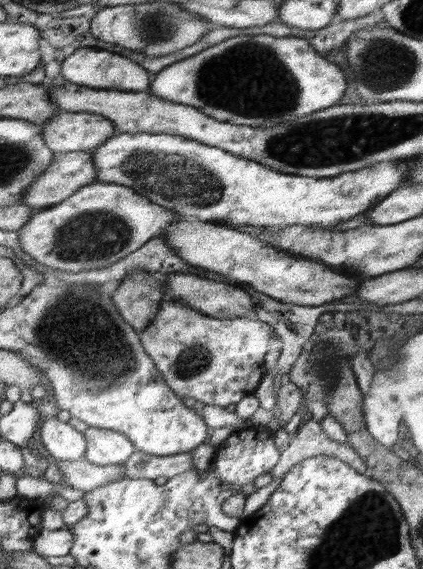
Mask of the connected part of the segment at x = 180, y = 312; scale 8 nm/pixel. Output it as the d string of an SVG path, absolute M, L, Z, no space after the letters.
M164 297L158 315L139 333L141 346L151 357L175 395L193 397L207 405L226 408L247 395L255 395L264 357L270 351L269 325L254 317L217 319Z

